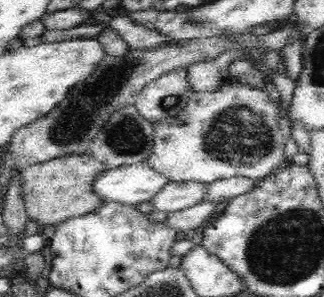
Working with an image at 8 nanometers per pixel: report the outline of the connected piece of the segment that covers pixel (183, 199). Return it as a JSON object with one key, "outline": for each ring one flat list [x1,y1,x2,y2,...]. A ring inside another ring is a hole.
{"outline":[[169,181,150,201,157,212,174,213,200,203,205,191,206,185,200,182]]}

